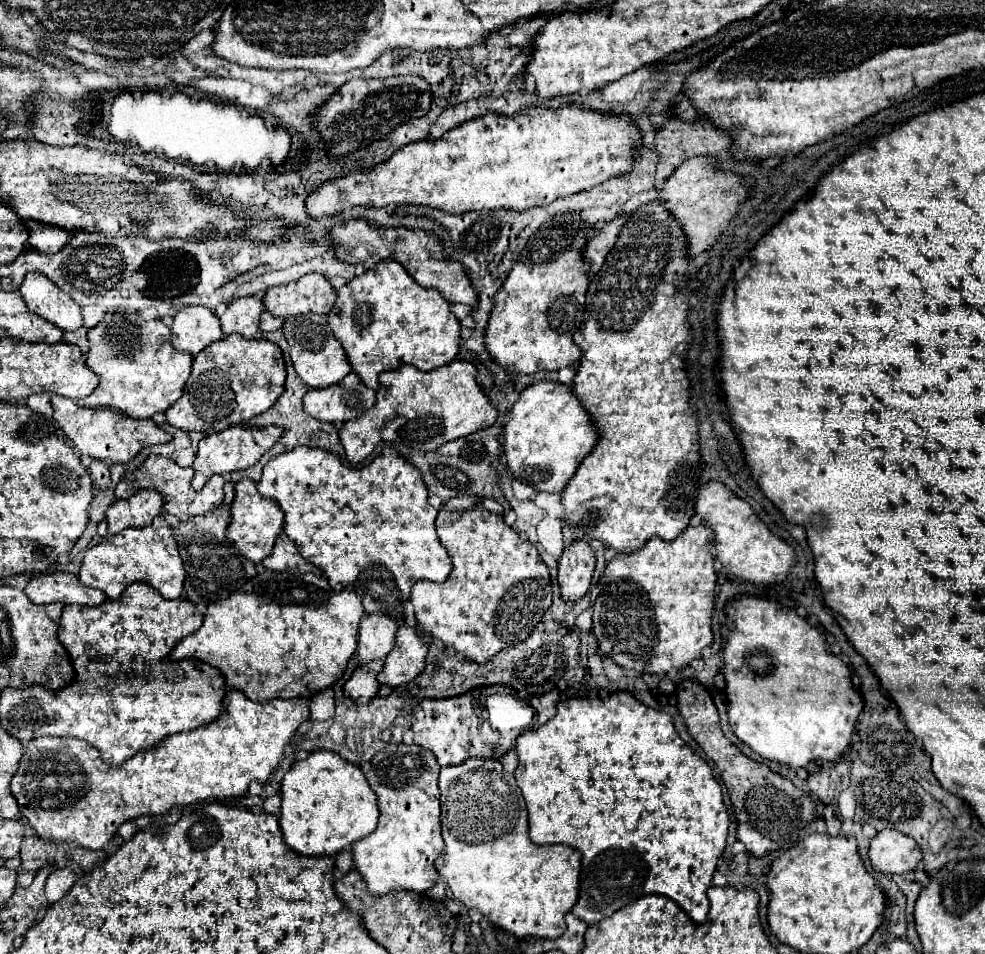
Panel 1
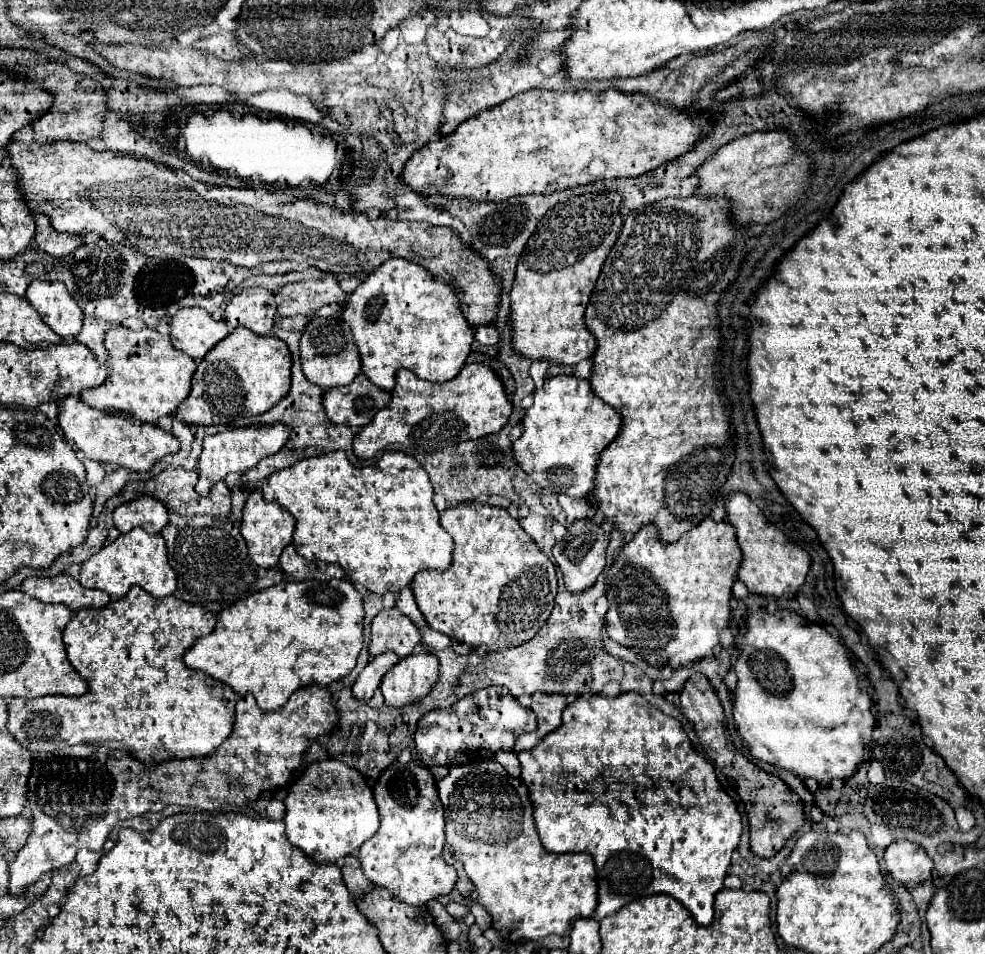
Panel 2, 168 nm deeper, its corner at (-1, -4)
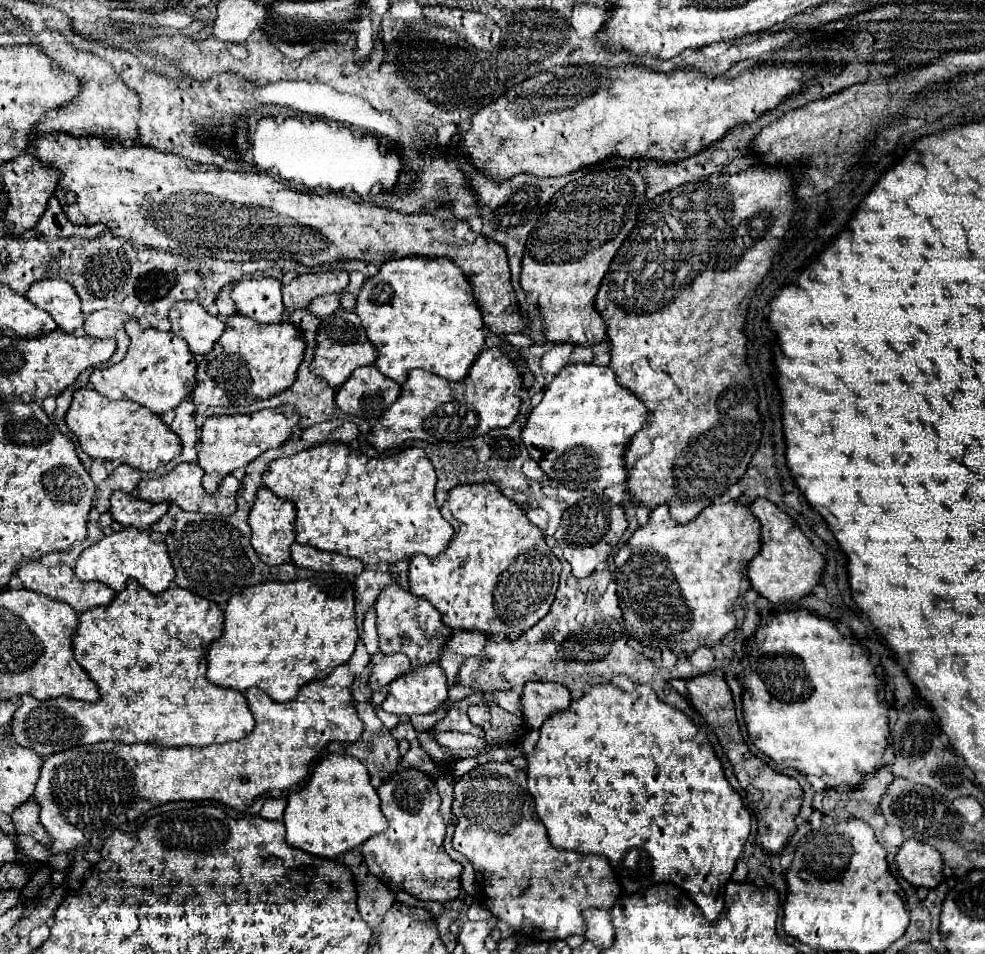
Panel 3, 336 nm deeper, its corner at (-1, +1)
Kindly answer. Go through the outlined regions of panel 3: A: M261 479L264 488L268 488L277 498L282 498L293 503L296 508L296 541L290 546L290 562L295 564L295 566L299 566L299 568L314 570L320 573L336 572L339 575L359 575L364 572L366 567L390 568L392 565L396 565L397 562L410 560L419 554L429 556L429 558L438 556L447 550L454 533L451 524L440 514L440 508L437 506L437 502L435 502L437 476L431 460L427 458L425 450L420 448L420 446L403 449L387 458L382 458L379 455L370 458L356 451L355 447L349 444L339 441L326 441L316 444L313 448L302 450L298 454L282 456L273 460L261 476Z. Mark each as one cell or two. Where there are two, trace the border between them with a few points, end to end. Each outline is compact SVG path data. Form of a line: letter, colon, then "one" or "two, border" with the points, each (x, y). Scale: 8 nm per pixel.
A: two, border (296, 541), (319, 549), (355, 557), (365, 567)

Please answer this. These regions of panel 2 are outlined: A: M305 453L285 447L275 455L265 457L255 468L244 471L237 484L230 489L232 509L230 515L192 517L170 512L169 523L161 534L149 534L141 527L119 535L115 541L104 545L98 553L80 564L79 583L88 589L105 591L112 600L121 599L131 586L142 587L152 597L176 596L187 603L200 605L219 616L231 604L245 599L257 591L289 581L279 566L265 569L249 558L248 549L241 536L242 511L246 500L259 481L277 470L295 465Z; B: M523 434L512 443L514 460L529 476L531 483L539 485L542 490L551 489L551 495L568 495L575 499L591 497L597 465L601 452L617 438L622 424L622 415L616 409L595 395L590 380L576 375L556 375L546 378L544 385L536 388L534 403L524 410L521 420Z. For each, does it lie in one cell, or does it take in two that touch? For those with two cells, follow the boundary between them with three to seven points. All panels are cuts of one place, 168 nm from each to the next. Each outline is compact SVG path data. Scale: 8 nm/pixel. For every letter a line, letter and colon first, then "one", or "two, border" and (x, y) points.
A: two, border (161, 534), (160, 536), (166, 546), (168, 564), (175, 576), (175, 594)
B: one

